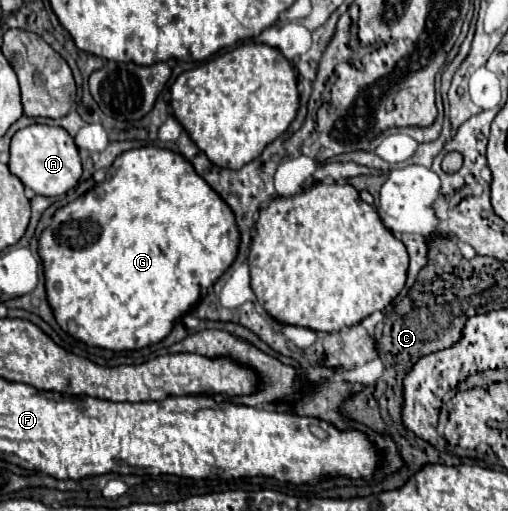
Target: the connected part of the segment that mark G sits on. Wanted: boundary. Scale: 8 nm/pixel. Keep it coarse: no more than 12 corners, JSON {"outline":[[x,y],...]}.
{"outline":[[168,149],[118,155],[38,239],[58,325],[162,341],[236,259]]}

